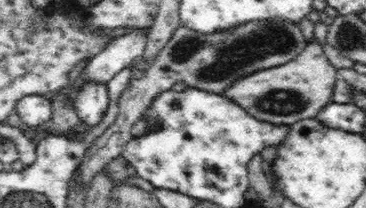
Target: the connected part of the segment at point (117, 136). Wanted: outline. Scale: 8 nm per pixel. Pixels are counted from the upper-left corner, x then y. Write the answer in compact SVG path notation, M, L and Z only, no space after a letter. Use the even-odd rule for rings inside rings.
M264 20L250 21L240 27L220 30L220 33L200 33L181 25L173 33L158 57L145 69L145 76L137 80L132 78L126 89L119 95L117 104L119 114L116 121L94 141L85 152L77 168L76 182L88 189L92 178L118 156L122 156L126 145L133 139L130 129L141 119L142 112L159 94L172 89L174 83L183 81L190 88L201 89L220 94L237 79L248 77L252 73L273 68L296 59L307 41L300 26L293 21ZM228 57L228 61L218 61ZM218 63L218 65L216 65Z

